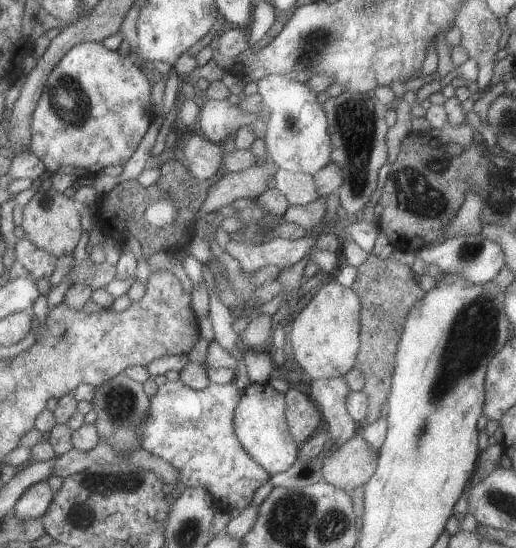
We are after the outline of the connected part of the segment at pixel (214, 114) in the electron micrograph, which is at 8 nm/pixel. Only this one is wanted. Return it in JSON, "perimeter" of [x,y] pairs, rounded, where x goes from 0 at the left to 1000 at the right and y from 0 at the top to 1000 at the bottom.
{"perimeter":[[[397,182],[386,199],[380,237],[411,261],[428,265],[465,230],[490,226],[504,212],[469,206],[461,192],[440,182]]]}

